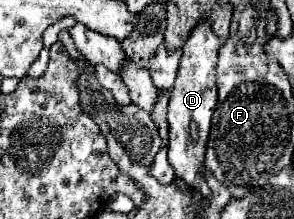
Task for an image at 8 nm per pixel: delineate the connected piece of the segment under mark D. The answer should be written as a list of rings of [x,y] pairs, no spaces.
[[[200,22],[196,30],[192,30],[188,42],[182,48],[182,60],[178,78],[170,92],[168,102],[168,162],[174,168],[176,176],[182,178],[190,188],[200,190],[202,196],[210,196],[210,188],[204,180],[204,152],[210,132],[212,112],[216,108],[216,54],[222,42],[212,32],[208,22]]]

